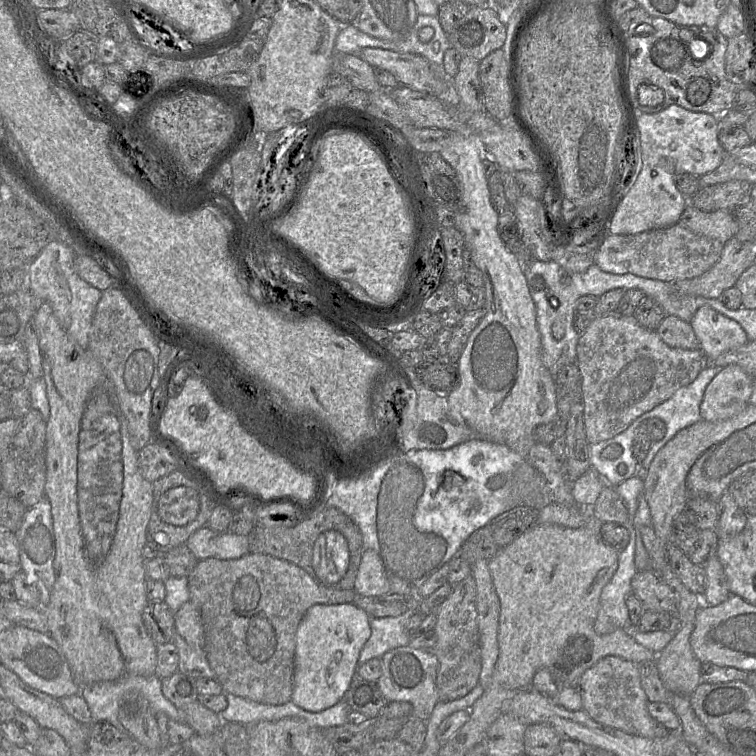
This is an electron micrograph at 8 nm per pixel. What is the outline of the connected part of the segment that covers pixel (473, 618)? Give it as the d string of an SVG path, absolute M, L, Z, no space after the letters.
M472 575L456 584L450 596L436 611L434 627L437 641L431 651L436 655L439 667L436 677L439 701L449 702L467 695L479 684L481 649L476 610L476 582Z

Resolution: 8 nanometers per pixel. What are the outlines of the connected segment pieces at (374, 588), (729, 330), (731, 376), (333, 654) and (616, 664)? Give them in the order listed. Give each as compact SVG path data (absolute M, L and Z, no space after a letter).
M367 549L362 554L354 591L362 596L386 595L390 592L382 559L373 549Z
M702 306L696 311L690 325L707 361L749 342L737 322L708 306Z
M738 365L724 367L705 389L699 410L701 419L717 422L739 414L749 404L753 381Z
M353 603L316 604L310 607L296 633L291 701L309 712L321 712L336 705L350 687L361 650L370 636L370 616Z
M617 656L600 659L581 675L578 689L582 697L582 709L602 725L645 738L662 738L670 732L649 714L649 700L641 687L637 664L631 661Z

